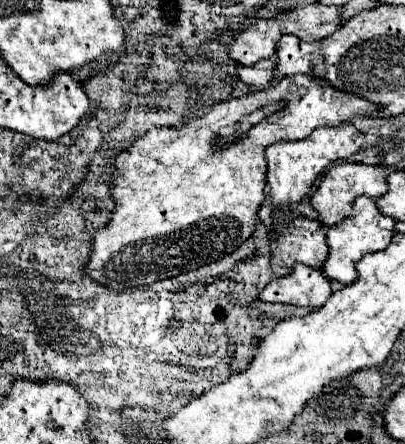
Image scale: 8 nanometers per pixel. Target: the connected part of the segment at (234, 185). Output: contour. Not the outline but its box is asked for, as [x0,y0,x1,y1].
[89,74,381,288]

